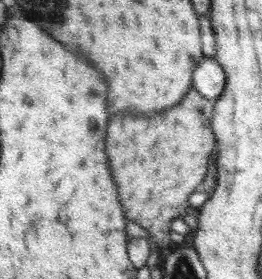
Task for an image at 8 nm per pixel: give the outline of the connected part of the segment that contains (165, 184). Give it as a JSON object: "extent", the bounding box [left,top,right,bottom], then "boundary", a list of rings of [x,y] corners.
{"extent":[106,87,216,252],"boundary":[[[191,87],[178,105],[164,109],[154,116],[116,114],[114,120],[110,118],[108,132],[106,132],[106,154],[112,168],[112,176],[118,186],[118,196],[124,208],[124,216],[148,231],[149,240],[158,246],[159,252],[166,250],[172,243],[169,236],[171,222],[186,216],[190,194],[207,175],[210,154],[216,146],[216,137],[211,128],[214,105],[213,100],[204,98]]]}

